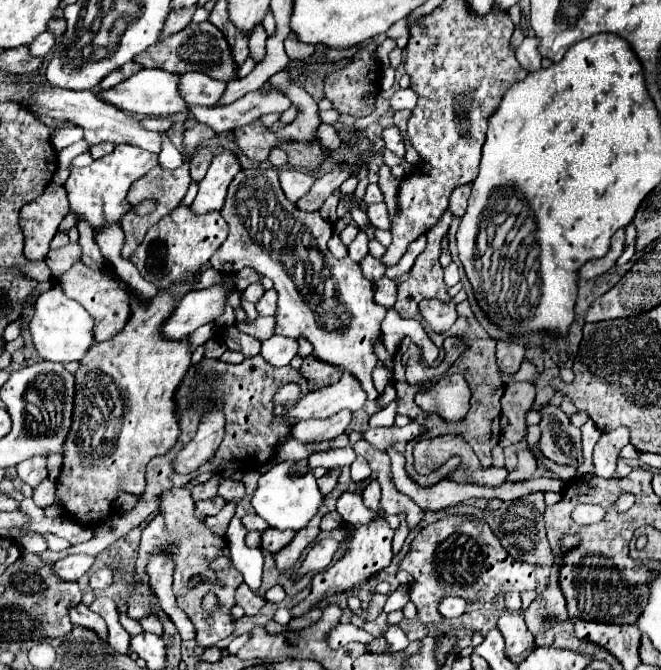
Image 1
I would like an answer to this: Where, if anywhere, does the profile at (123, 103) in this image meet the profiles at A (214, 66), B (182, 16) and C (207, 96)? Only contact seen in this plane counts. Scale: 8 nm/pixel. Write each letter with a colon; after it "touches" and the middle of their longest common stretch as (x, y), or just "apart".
A: touches (161, 69)
B: apart
C: touches (179, 91)

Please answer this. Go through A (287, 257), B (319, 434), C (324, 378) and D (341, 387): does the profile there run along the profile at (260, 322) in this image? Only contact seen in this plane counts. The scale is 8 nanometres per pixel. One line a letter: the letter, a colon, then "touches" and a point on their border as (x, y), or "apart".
A: touches (274, 324)
B: apart
C: apart
D: apart

